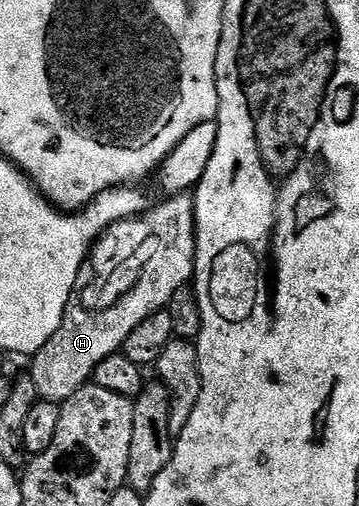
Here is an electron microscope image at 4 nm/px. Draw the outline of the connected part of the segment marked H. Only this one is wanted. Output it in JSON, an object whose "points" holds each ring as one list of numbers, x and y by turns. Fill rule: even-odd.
{"points":[[187,192,170,195,166,200,168,202,161,203,149,214,150,218,157,220,159,246,155,249,155,259,143,273,143,282,135,286,135,294,127,294,127,298,95,310,88,310,79,300,72,300,61,320,61,328,57,328,49,344,45,344,45,348,38,350,30,359,29,377,40,399,62,404,72,398,82,386,92,381,97,364,101,364,105,356,122,351,125,340,129,340,129,332,133,332,145,316,167,309,173,300,173,292,184,289,192,281,195,272,195,200]]}

